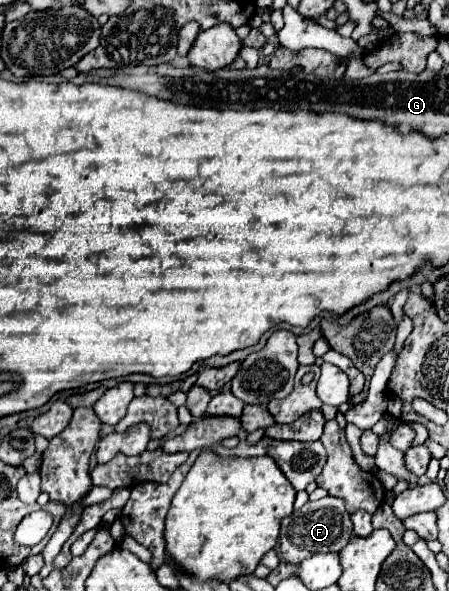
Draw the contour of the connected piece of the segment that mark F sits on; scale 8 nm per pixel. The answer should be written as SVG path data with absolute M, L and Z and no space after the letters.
M325 497L321 503L319 501L315 505L309 503L307 507L309 509L305 515L293 513L293 515L289 515L289 519L285 519L285 523L281 523L279 549L281 549L281 557L291 565L299 565L303 559L307 559L309 555L315 555L315 553L339 553L353 537L351 517L345 509L343 499Z

